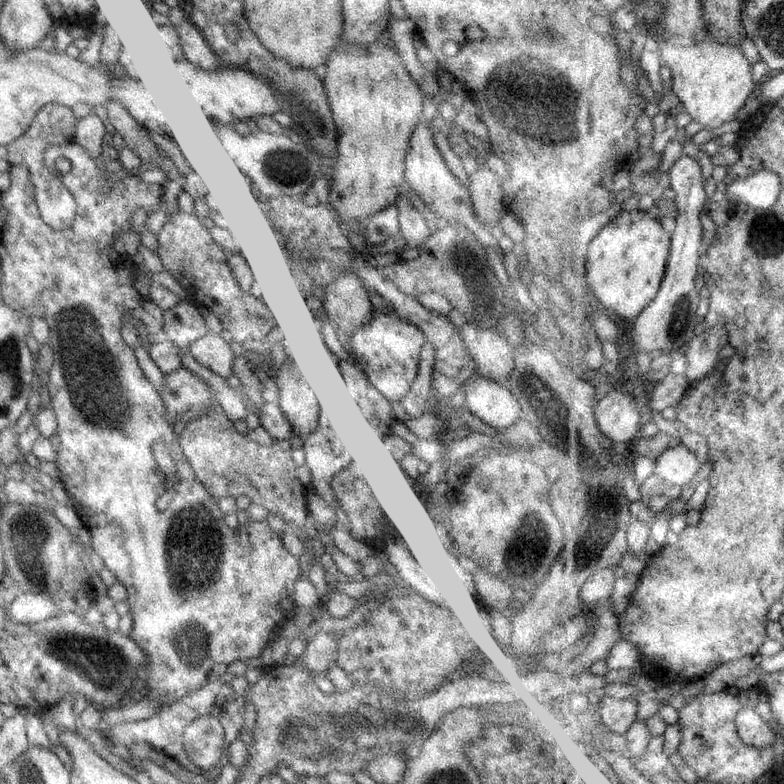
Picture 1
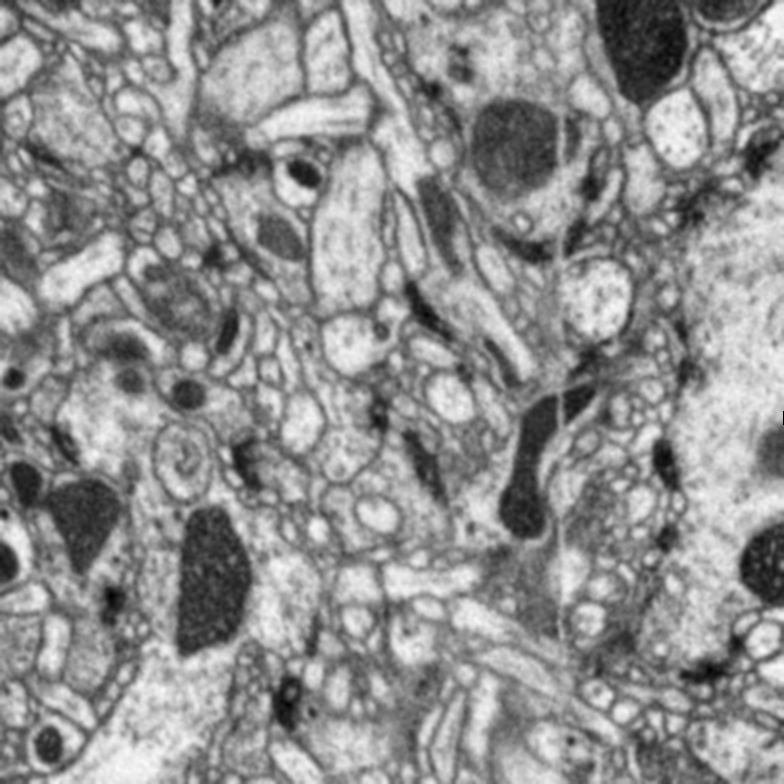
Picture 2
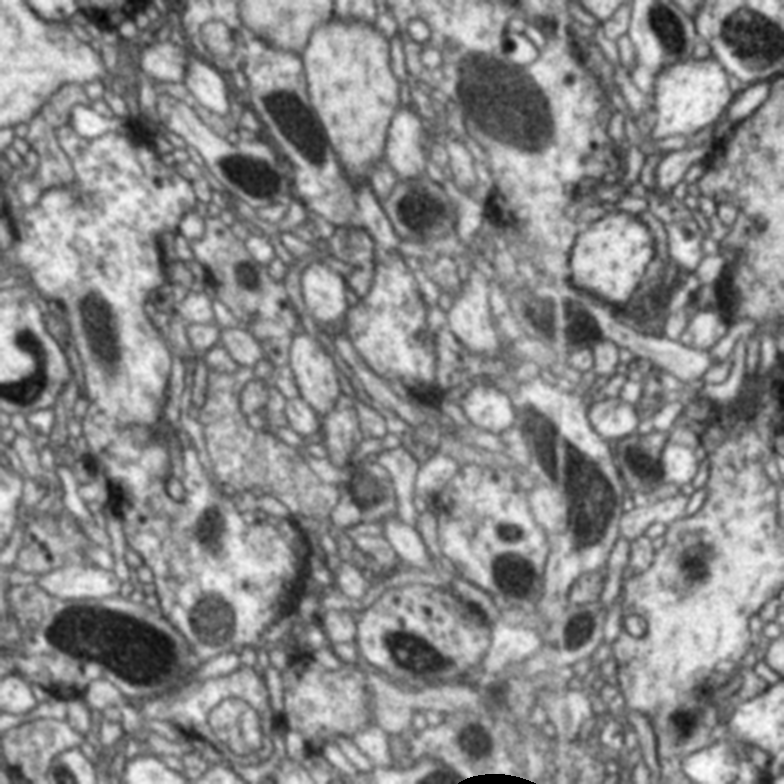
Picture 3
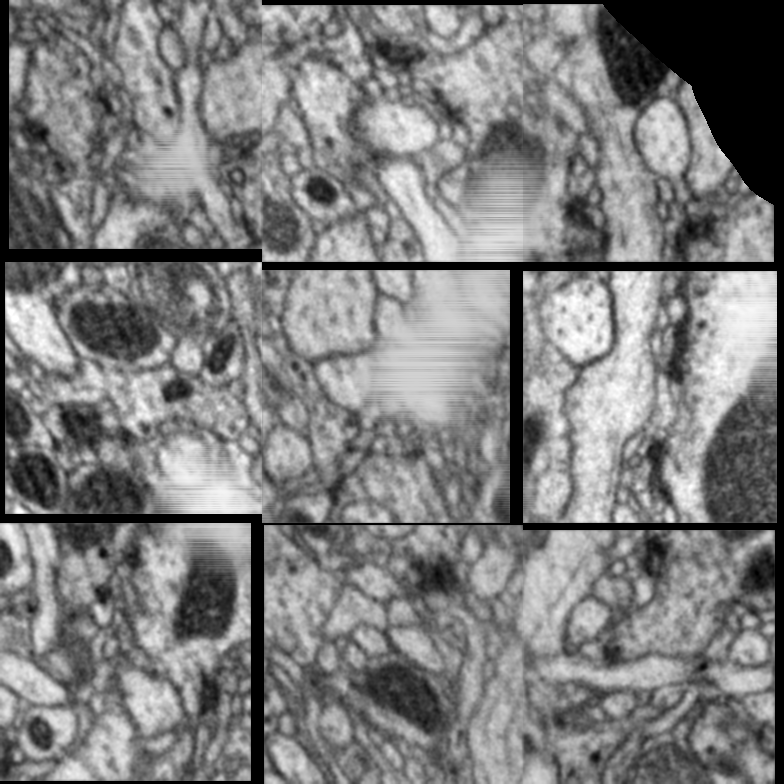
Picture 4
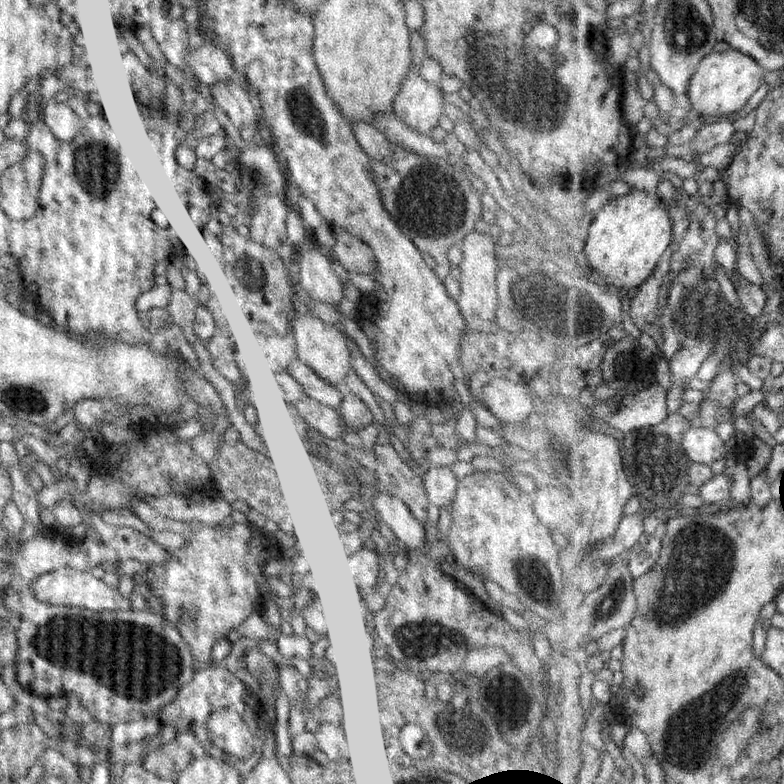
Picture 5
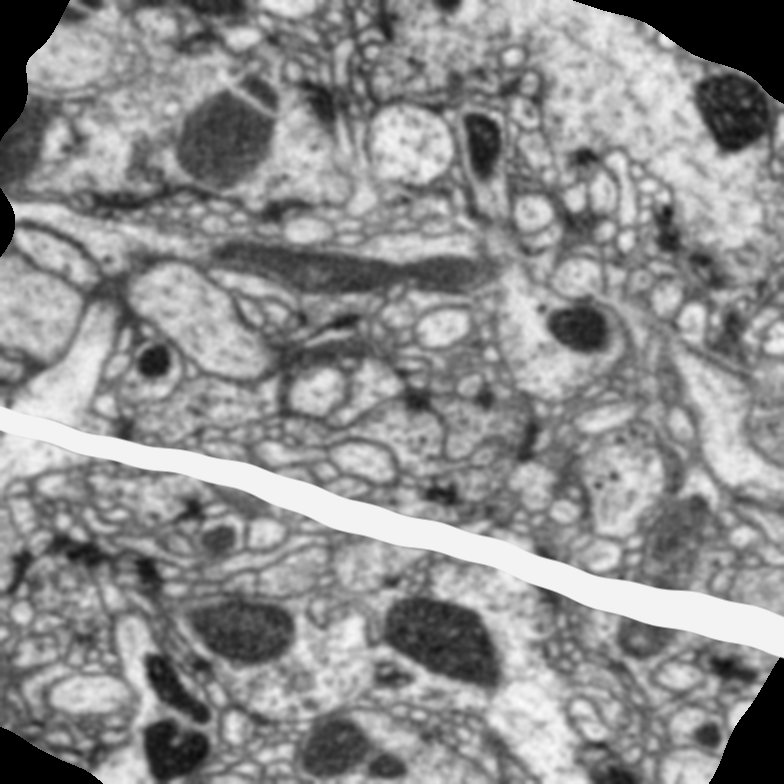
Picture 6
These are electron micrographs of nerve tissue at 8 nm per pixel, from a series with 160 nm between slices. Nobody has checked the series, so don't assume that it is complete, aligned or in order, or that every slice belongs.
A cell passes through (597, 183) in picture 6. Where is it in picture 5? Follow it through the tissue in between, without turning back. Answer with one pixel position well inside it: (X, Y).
(705, 447)

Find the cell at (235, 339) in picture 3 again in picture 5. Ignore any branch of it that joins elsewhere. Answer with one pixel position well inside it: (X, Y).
(273, 354)

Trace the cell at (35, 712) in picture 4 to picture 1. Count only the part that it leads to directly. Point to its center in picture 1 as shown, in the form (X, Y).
(36, 778)

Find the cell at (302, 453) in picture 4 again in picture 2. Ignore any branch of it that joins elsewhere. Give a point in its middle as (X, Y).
(302, 423)

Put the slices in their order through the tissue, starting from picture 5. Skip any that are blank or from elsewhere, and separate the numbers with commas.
5, 3, 1, 6, 2, 4

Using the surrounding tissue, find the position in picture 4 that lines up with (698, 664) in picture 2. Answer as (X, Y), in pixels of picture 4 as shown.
(688, 670)

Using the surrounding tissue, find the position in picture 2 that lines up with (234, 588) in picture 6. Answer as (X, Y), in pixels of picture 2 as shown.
(158, 346)

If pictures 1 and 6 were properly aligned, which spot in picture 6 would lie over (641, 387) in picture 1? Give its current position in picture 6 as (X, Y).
(514, 173)

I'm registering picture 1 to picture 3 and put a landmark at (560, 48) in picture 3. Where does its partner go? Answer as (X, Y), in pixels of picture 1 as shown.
(584, 33)

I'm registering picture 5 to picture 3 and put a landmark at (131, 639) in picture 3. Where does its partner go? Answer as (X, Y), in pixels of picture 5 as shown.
(112, 646)

